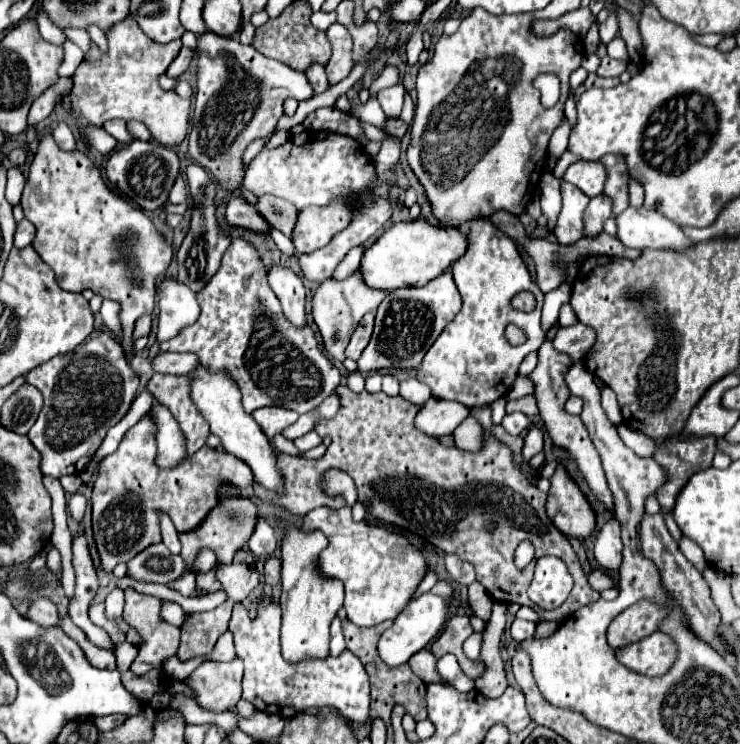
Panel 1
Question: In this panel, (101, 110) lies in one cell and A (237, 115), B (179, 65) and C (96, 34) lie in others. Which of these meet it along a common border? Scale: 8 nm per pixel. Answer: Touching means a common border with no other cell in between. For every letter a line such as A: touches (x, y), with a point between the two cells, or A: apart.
A: touches (188, 122)
B: touches (173, 60)
C: touches (107, 44)

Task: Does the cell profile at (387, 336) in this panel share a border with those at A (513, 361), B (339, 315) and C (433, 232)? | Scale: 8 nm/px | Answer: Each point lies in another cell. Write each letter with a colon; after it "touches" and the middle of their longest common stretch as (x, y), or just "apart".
A: touches (449, 321)
B: touches (381, 302)
C: touches (421, 285)

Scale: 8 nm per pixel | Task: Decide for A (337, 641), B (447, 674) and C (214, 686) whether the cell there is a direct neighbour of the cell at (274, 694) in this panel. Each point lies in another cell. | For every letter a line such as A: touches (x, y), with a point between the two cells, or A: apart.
A: touches (338, 654)
B: apart
C: touches (242, 674)

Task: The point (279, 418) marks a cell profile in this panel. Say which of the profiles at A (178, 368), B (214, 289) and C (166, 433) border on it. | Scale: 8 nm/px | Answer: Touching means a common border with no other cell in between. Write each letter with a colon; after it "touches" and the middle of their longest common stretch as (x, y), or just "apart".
A: apart
B: touches (276, 406)
C: apart

